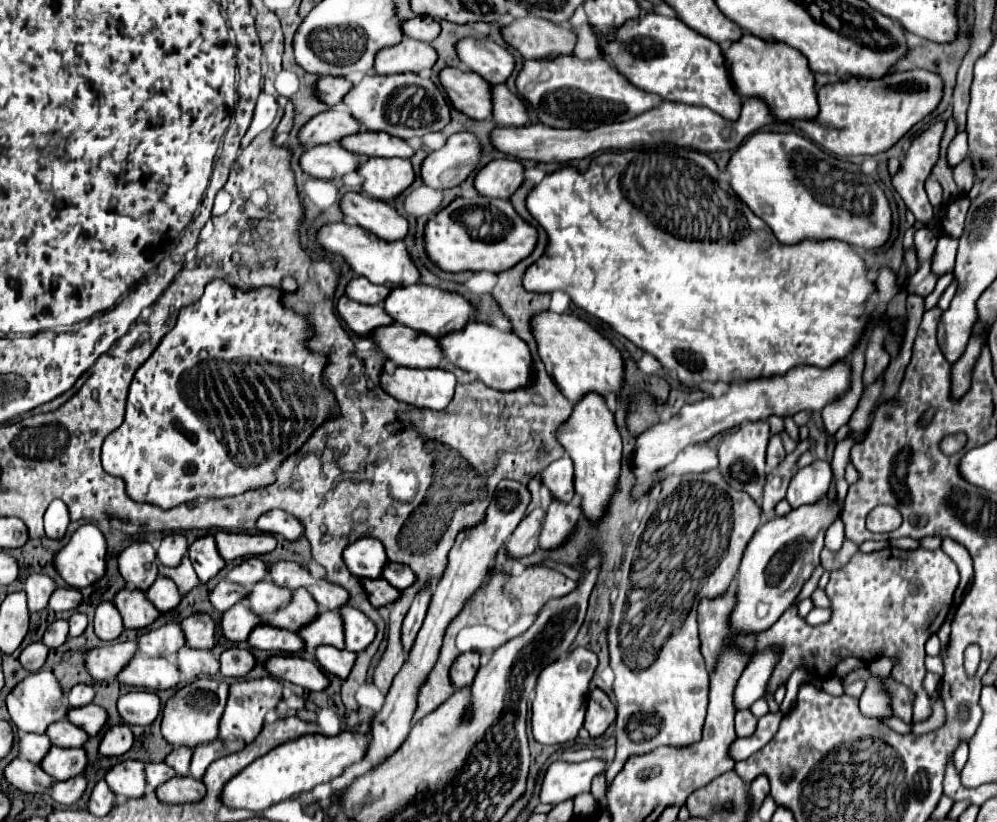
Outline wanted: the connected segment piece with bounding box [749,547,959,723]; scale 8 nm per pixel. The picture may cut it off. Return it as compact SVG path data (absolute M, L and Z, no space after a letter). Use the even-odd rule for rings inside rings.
M885 547L875 553L855 553L849 563L831 573L825 593L831 601L831 619L817 627L785 627L785 623L775 623L761 641L749 653L749 659L769 645L783 649L781 661L769 679L767 693L789 679L789 673L799 665L815 671L819 677L829 677L833 665L841 657L857 657L869 661L883 655L899 657L893 667L893 679L907 685L915 693L913 721L925 721L931 717L929 695L923 689L925 679L925 641L939 631L943 625L953 593L959 585L957 565L941 551L915 549L903 551ZM781 635L795 635L795 639L785 639Z

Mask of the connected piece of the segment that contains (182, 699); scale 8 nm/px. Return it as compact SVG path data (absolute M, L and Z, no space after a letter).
M199 677L191 685L177 691L163 709L161 733L173 747L197 747L217 739L219 735L219 719L225 711L229 685L225 681L217 681L211 677Z

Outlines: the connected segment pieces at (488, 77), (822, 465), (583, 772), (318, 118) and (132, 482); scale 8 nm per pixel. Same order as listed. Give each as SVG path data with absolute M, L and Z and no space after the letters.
M465 37L457 43L457 53L465 67L479 73L491 85L505 83L515 69L513 53L489 39Z
M813 461L811 465L799 469L787 489L787 501L793 509L801 505L815 505L829 489L831 465L827 461Z
M589 759L583 763L555 761L549 765L541 787L541 803L561 803L573 799L579 793L591 791L593 777L605 773L607 763L603 759Z
M329 109L325 113L315 115L301 129L299 139L301 139L301 143L315 147L321 143L339 143L343 137L349 137L349 135L355 135L361 131L363 131L363 127L353 115Z
M285 277L279 287L265 285L265 287L257 287L251 291L241 291L223 279L213 279L205 287L205 293L197 303L187 305L179 311L175 327L161 339L159 347L153 351L149 361L145 361L145 365L133 377L129 397L127 397L127 413L125 413L123 425L119 429L115 429L103 443L103 453L101 453L103 469L109 475L121 477L125 481L125 493L129 499L133 499L137 503L149 503L159 509L171 509L181 503L191 503L197 497L223 499L223 497L231 497L231 495L241 495L245 491L263 489L265 485L275 483L281 463L289 455L297 453L303 447L303 443L307 443L307 439L315 433L317 427L321 427L325 421L331 421L337 417L339 407L337 407L335 393L325 389L325 385L323 385L323 371L329 361L327 353L319 353L319 351L313 351L311 347L307 347L309 337L313 337L313 323L307 317L299 315L295 309L281 303L285 293L295 293L295 291L297 291L297 281L293 277Z

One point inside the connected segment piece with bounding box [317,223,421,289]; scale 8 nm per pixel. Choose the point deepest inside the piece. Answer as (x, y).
(383, 263)

